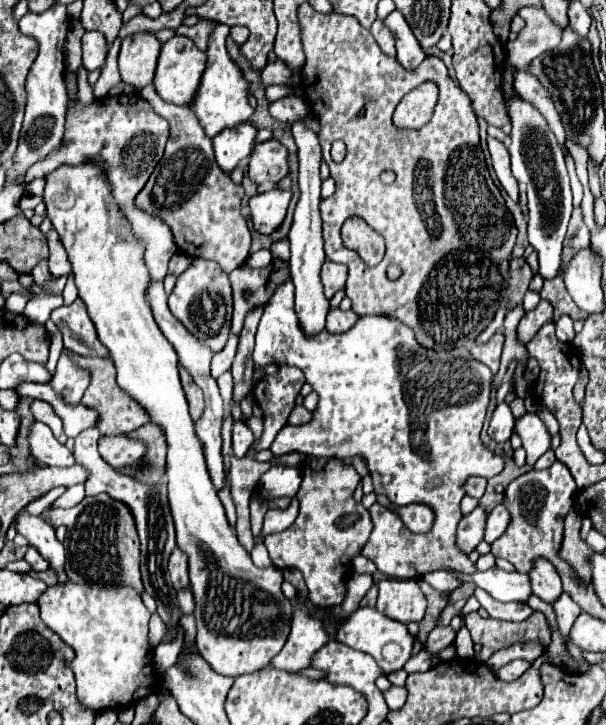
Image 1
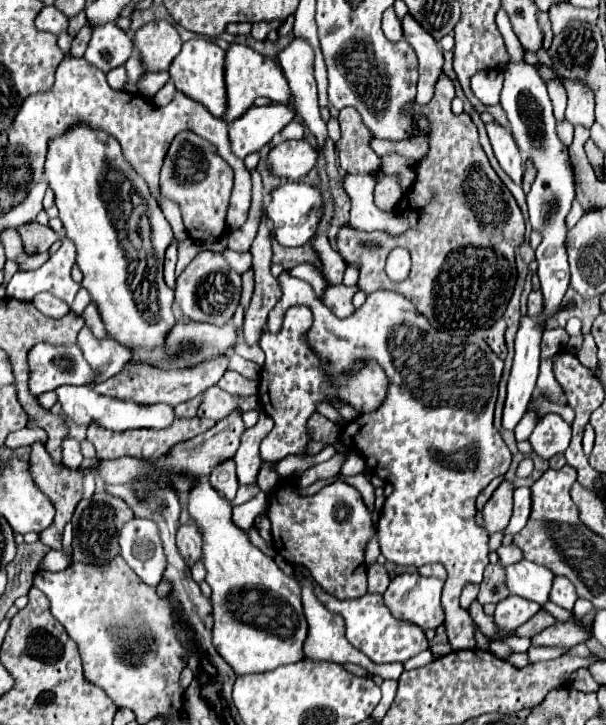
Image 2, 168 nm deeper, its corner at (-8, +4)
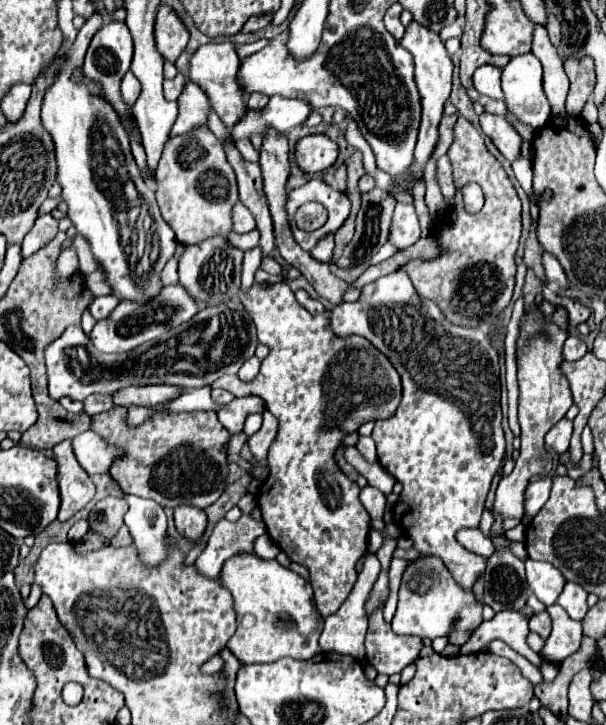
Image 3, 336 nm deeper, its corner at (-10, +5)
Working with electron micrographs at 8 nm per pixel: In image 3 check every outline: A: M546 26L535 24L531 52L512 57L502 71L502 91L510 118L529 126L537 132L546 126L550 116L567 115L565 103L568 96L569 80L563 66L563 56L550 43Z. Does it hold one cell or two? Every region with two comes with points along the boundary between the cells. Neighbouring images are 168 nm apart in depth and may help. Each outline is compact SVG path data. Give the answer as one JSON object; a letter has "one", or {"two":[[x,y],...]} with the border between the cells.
{"A":{"two":[[530,52],[541,65],[541,87],[549,102],[551,115]]}}

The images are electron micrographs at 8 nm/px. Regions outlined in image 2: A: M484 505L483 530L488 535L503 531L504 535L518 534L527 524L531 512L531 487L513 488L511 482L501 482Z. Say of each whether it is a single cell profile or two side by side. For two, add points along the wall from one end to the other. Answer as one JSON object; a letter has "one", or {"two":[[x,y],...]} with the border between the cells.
{"A":{"two":[[515,488],[512,491],[511,516],[504,530]]}}

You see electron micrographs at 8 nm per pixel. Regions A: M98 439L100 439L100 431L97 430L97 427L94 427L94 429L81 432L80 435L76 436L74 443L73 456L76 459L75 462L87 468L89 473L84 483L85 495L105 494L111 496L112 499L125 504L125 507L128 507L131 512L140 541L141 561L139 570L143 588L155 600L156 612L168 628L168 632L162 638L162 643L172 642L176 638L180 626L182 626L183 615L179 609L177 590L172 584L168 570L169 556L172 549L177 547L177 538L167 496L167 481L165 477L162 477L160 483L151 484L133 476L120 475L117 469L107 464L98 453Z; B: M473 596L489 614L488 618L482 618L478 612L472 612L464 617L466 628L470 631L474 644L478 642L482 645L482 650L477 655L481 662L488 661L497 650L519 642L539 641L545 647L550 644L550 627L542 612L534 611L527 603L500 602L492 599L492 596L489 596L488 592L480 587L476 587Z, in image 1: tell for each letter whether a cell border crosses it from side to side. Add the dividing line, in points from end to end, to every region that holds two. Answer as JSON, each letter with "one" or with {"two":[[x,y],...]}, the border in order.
{"A":"one","B":{"two":[[535,611],[519,621],[489,617]]}}

